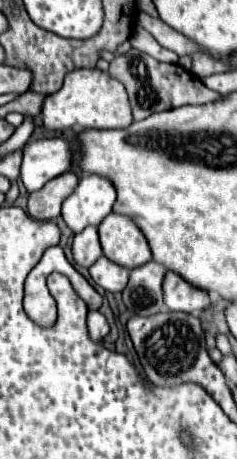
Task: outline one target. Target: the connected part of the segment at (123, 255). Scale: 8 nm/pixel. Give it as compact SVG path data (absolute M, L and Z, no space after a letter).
M111 212L99 224L99 240L103 254L125 268L137 268L139 264L147 264L151 260L149 244L143 232L133 224L131 218Z

